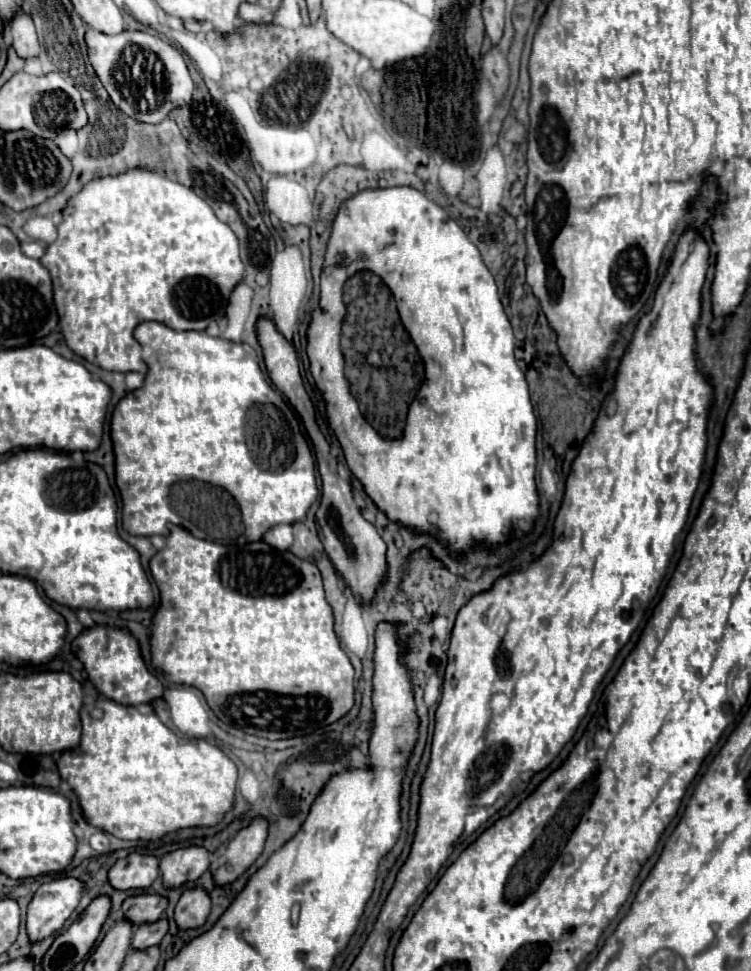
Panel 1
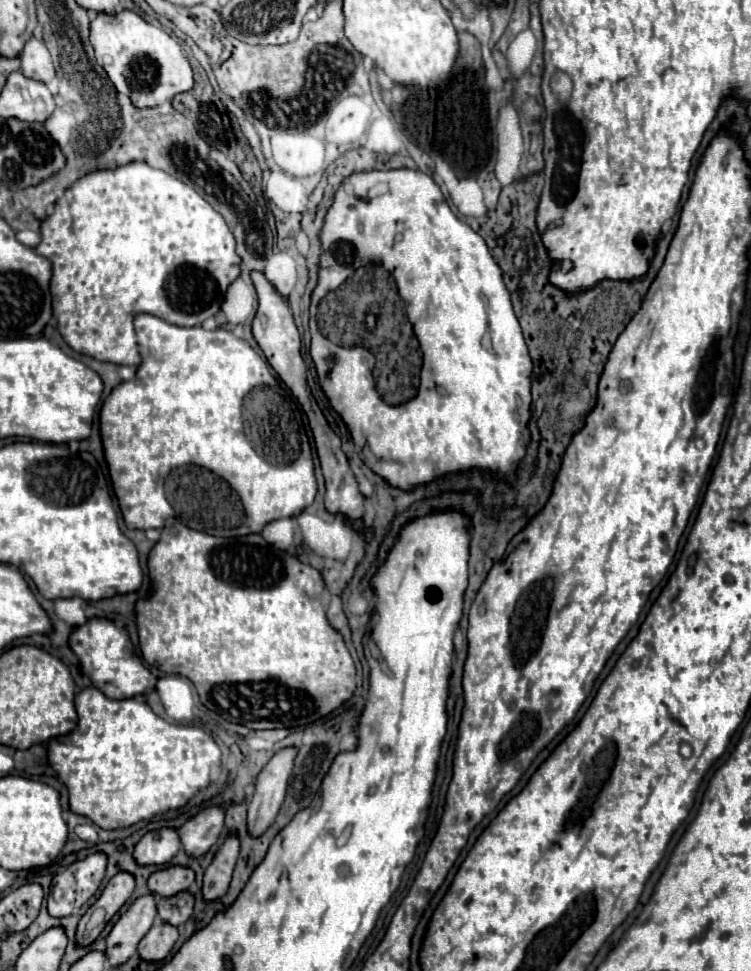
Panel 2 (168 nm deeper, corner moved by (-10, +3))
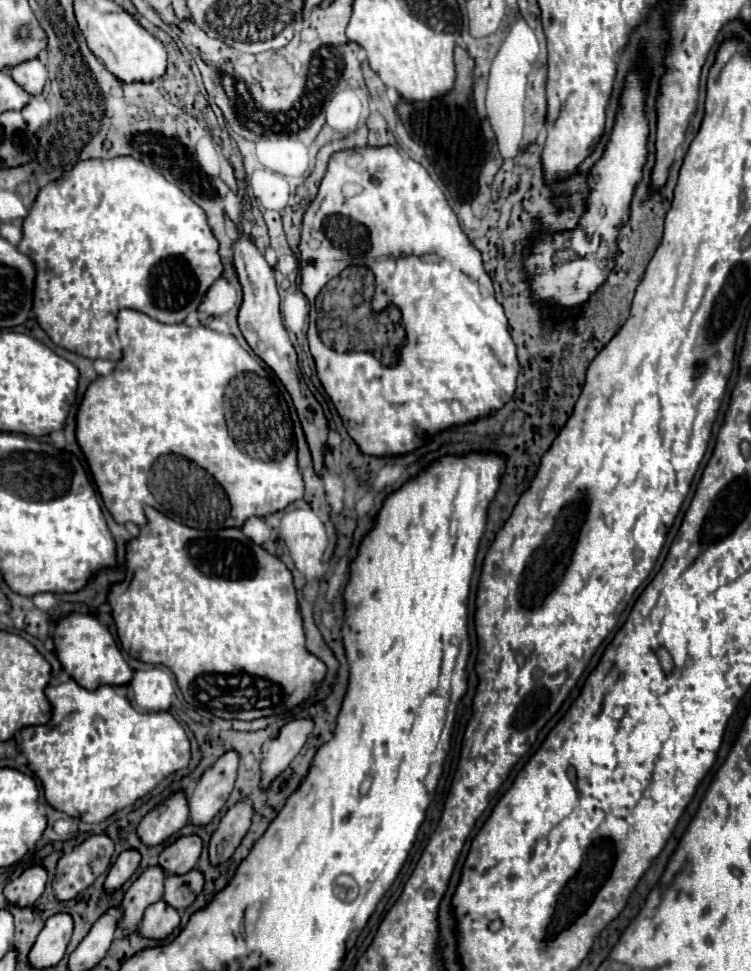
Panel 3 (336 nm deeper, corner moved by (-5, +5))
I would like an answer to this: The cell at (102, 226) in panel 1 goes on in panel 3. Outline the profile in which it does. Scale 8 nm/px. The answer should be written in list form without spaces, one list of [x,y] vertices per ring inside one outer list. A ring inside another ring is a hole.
[[[117,156],[111,160],[101,160],[101,158],[93,158],[93,160],[85,160],[85,162],[77,162],[75,168],[61,176],[59,180],[47,184],[45,188],[39,190],[37,200],[33,204],[33,208],[29,210],[29,216],[23,220],[23,240],[17,246],[23,254],[27,254],[29,258],[33,258],[35,266],[37,266],[37,278],[35,278],[35,300],[33,300],[33,310],[37,314],[37,322],[39,326],[49,334],[49,338],[61,346],[67,348],[71,352],[77,352],[85,358],[97,360],[97,358],[105,358],[105,360],[119,360],[123,356],[119,340],[117,340],[117,312],[121,308],[133,308],[139,310],[163,324],[179,324],[183,322],[189,312],[197,310],[199,304],[203,302],[203,296],[207,294],[207,290],[211,288],[211,284],[221,276],[223,272],[223,264],[221,264],[221,256],[219,256],[219,242],[215,240],[209,224],[207,224],[207,216],[205,212],[177,186],[171,184],[167,178],[163,178],[159,172],[155,172],[153,168],[145,166],[141,160],[135,160],[131,156]]]

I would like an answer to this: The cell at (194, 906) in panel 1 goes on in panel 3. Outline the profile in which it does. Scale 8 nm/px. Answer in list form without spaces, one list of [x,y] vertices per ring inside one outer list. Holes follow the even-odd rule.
[[[239,802],[227,810],[221,818],[219,828],[213,832],[209,840],[209,862],[211,866],[219,866],[233,856],[237,846],[241,844],[243,836],[249,830],[253,816],[253,808],[245,802]]]

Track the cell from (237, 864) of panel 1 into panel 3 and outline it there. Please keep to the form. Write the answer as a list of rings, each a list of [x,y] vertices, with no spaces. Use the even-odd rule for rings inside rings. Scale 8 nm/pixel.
[[[293,720],[279,730],[279,736],[263,744],[261,760],[261,790],[267,790],[275,778],[291,764],[291,760],[303,748],[309,732],[313,728],[311,720]]]

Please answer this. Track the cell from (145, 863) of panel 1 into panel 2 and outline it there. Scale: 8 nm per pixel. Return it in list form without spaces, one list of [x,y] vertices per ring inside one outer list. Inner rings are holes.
[[[160,828],[156,832],[146,832],[134,848],[134,858],[138,864],[166,864],[180,848],[180,836],[174,828]]]

